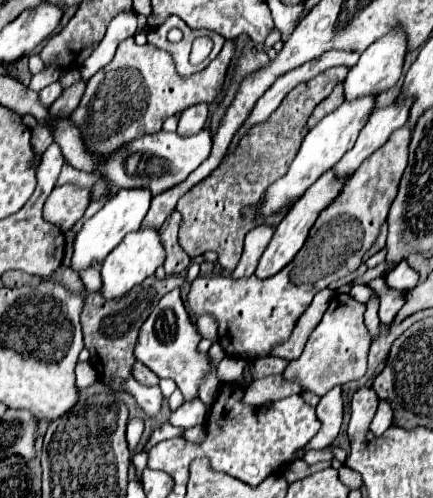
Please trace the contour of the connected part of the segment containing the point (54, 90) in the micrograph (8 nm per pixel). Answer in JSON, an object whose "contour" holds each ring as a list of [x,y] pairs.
{"contour":[[[54,82],[54,84],[46,86],[46,88],[40,92],[40,100],[42,100],[46,106],[50,106],[60,94],[62,94],[62,84],[60,84],[60,82]]]}

